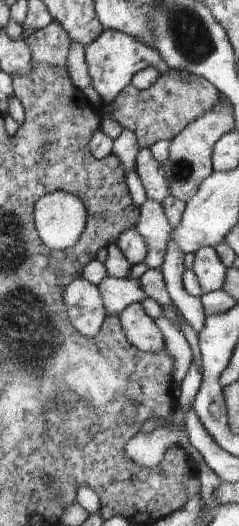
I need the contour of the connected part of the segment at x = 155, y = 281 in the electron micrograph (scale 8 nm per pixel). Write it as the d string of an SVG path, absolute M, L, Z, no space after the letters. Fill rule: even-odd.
M149 269L143 276L140 276L140 278L143 292L149 296L149 299L153 299L160 304L163 316L165 316L167 320L171 320L171 322L177 326L177 330L181 331L181 326L177 318L181 316L181 314L177 311L177 306L173 304L171 296L169 296L169 292L167 292L167 284L165 284L165 278L163 278L161 270Z

